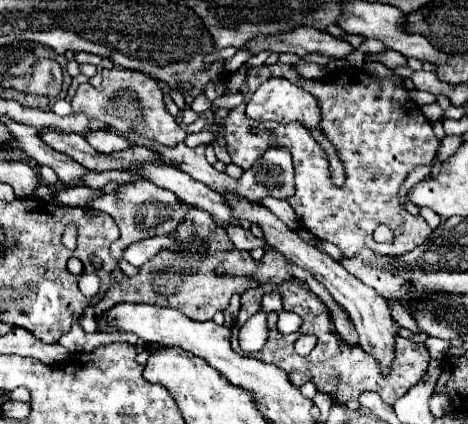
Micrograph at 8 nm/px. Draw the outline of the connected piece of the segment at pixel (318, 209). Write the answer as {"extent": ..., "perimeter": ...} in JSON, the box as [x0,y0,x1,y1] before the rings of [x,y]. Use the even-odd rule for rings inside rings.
{"extent":[224,62,440,256],"perimeter":[[[276,62],[272,66],[262,64],[246,68],[246,80],[240,92],[244,94],[244,102],[238,104],[224,118],[224,138],[228,154],[236,166],[248,170],[252,162],[260,156],[260,152],[266,150],[268,142],[280,140],[280,144],[292,152],[296,172],[296,192],[286,202],[294,208],[300,224],[308,232],[324,242],[336,244],[344,256],[354,256],[362,248],[372,248],[378,254],[400,256],[424,244],[432,230],[424,218],[414,218],[400,206],[398,186],[402,186],[404,178],[412,168],[420,164],[430,164],[434,160],[440,140],[432,132],[432,124],[420,114],[418,106],[408,96],[402,78],[382,78],[364,70],[348,68],[326,76],[326,80],[306,80],[298,74],[296,68],[292,68],[292,64]],[[268,78],[286,78],[296,86],[308,90],[318,100],[318,108],[322,112],[318,130],[324,132],[324,136],[334,144],[340,156],[346,172],[344,186],[332,186],[326,154],[302,124],[260,124],[246,118],[246,100]],[[250,128],[264,130],[258,134],[250,134]],[[380,224],[388,224],[392,228],[394,240],[390,244],[374,242],[372,232]]]}

